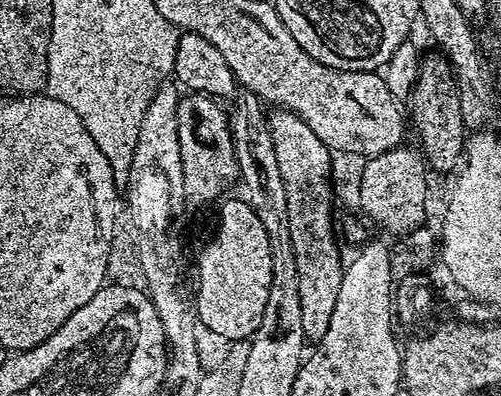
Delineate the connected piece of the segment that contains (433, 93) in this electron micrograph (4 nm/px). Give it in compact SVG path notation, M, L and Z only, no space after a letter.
M441 53L435 55L425 54L420 60L420 72L417 74L416 84L413 85L410 96L412 103L412 115L410 111L410 123L416 126L416 135L420 138L419 146L426 160L427 166L434 172L452 171L456 166L459 168L462 163L462 156L466 151L466 130L462 121L461 106L459 104L459 87L455 81L455 75L448 59Z

